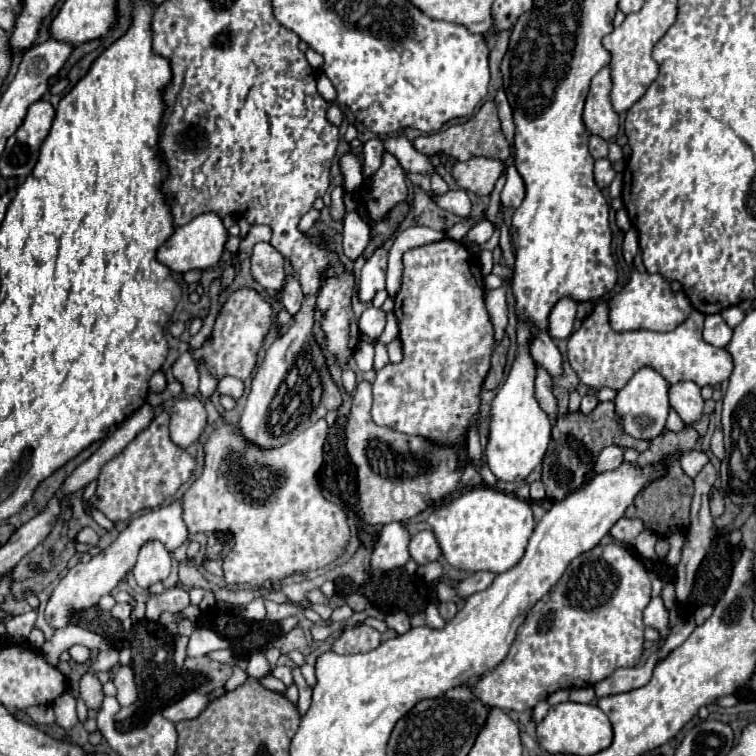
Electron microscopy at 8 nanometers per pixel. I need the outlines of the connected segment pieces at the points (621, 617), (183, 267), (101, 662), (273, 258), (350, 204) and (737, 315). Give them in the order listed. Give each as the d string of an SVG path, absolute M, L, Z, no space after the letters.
M599 544L575 558L563 578L545 594L527 614L517 630L517 638L507 658L489 674L481 676L471 692L485 706L497 706L507 712L531 710L539 700L545 700L559 688L593 686L621 666L635 666L643 654L643 608L651 598L651 580L643 564L619 544Z
M199 214L189 224L175 228L171 238L157 250L157 260L161 264L165 264L169 270L181 272L181 274L185 274L189 270L211 268L219 262L219 258L225 250L227 236L229 236L229 232L227 232L227 228L223 226L223 222L217 214Z
M109 648L109 650L99 652L99 656L95 658L91 668L97 672L103 672L103 670L111 670L117 662L119 662L119 652L115 648Z
M269 242L255 244L251 254L251 274L269 294L277 294L281 290L285 278L283 266L285 258Z
M345 194L345 220L343 220L343 252L349 260L357 260L369 242L369 224L359 216L355 194Z
M729 306L729 308L725 308L725 310L721 312L721 316L725 318L725 322L727 322L731 328L735 328L735 326L743 320L745 312L743 312L739 306Z

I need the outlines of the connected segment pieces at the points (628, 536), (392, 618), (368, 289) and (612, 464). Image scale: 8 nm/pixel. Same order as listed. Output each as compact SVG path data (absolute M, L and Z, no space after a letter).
M621 518L621 520L617 520L615 526L611 528L609 536L611 536L613 540L629 546L629 544L635 542L635 538L637 538L641 532L643 532L643 522L641 522L641 520L637 520L637 518L635 518L635 520Z
M393 612L385 618L385 622L387 626L395 628L399 634L405 634L409 630L409 616L405 612Z
M377 248L375 254L365 262L359 278L359 300L371 302L377 290L385 288L385 270L387 270L387 250Z
M607 446L599 458L597 464L593 466L593 472L607 472L607 470L615 470L623 464L623 448L621 446Z

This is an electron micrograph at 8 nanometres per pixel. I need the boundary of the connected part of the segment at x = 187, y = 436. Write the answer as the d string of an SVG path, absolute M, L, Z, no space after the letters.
M179 398L171 410L169 432L179 448L187 448L199 440L207 426L207 410L199 398Z

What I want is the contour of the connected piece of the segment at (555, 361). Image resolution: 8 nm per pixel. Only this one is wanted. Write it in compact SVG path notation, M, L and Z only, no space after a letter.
M533 330L533 342L531 342L531 354L535 362L547 370L553 378L559 378L563 374L563 358L559 348L555 346L549 332Z

